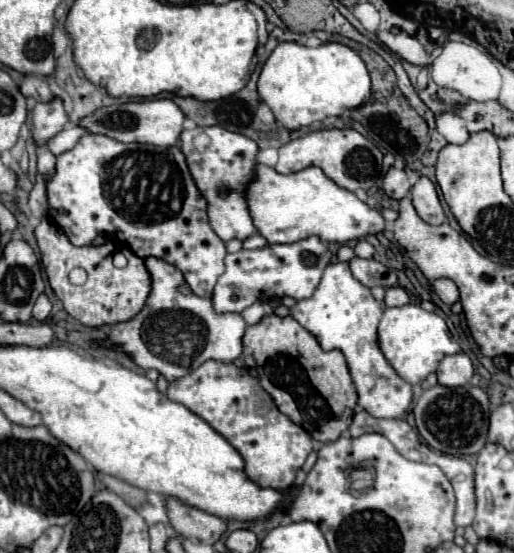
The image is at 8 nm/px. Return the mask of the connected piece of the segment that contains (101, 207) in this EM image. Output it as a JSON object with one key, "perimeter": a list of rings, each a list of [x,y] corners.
{"perimeter":[[[83,135],[77,145],[57,155],[55,173],[47,181],[47,217],[73,245],[91,245],[97,235],[125,243],[137,257],[157,257],[177,267],[199,297],[211,297],[217,277],[225,271],[225,243],[209,225],[207,203],[189,175],[179,147],[157,149],[143,143],[119,143],[105,135]]]}

